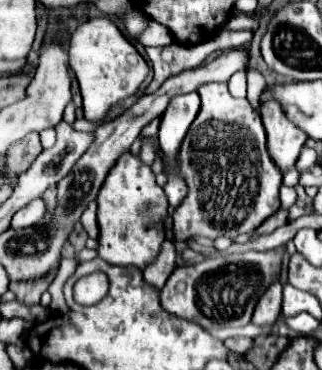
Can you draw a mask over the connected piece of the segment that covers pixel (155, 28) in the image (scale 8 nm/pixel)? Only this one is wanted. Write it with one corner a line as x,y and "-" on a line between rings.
149,21
149,25
135,35
135,41
141,43
143,47
165,47
173,43
173,37
161,23

